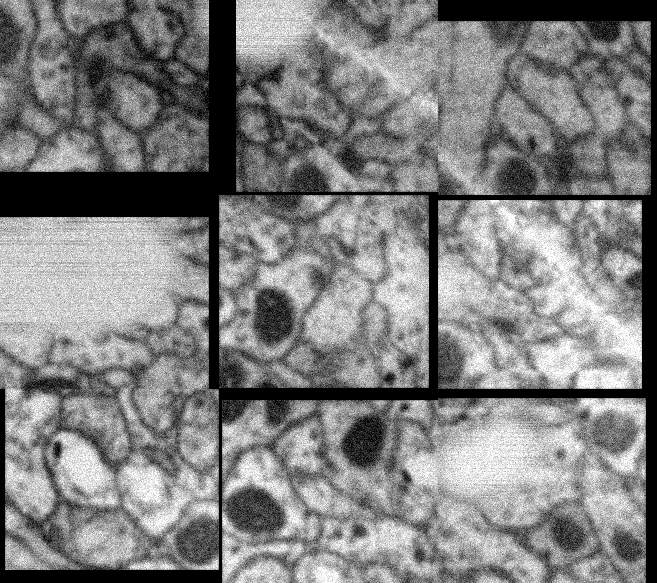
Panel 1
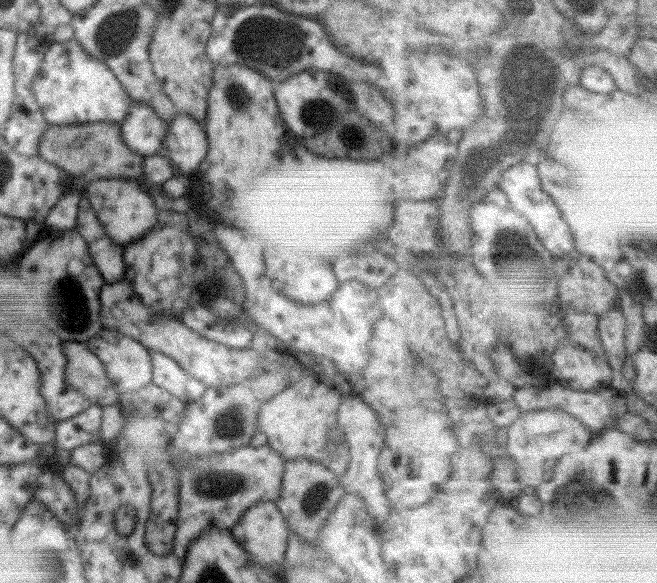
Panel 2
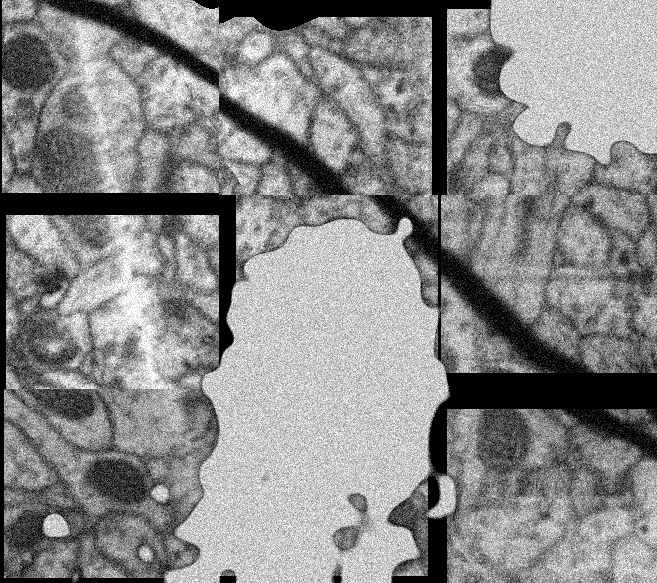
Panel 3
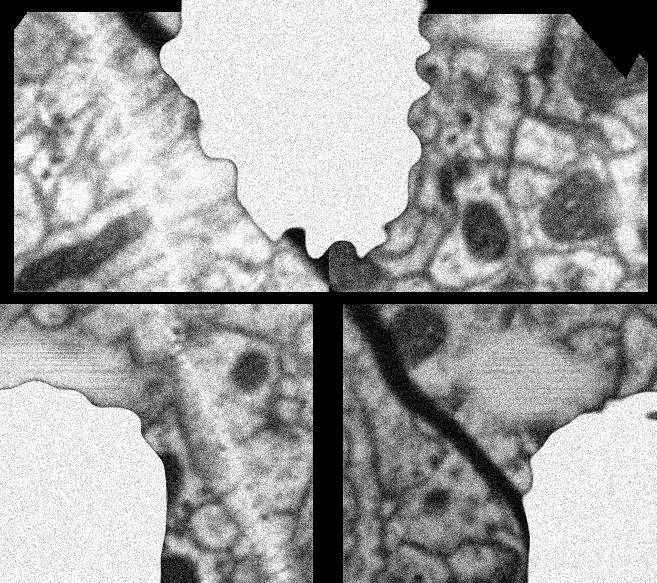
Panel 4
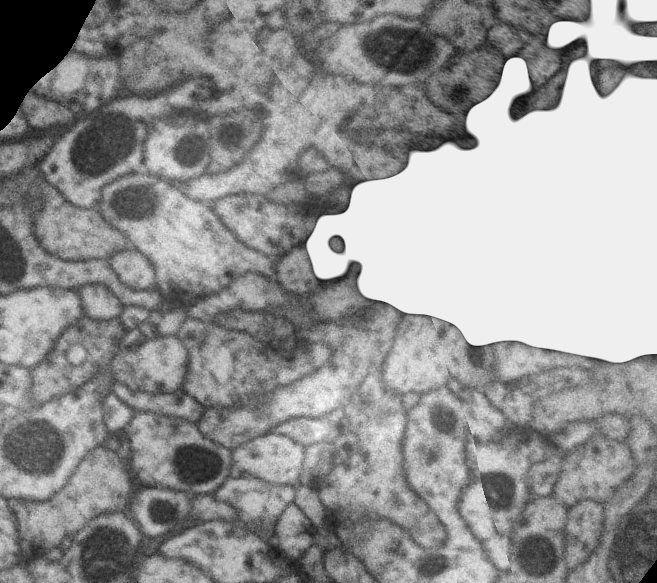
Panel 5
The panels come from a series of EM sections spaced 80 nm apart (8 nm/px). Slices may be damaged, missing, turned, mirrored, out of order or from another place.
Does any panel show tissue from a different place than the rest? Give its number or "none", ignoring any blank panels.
none

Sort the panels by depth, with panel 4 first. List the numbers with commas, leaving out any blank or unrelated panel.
4, 3, 1, 2, 5

